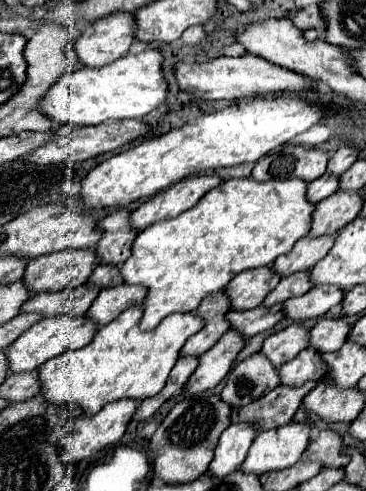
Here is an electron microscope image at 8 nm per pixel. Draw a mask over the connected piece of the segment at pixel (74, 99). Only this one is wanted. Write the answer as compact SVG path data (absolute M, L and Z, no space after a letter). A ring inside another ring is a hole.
M146 49L138 55L124 55L100 69L82 67L60 77L38 101L40 113L56 123L100 125L108 119L138 119L156 109L166 99L166 79L162 75L162 55Z

